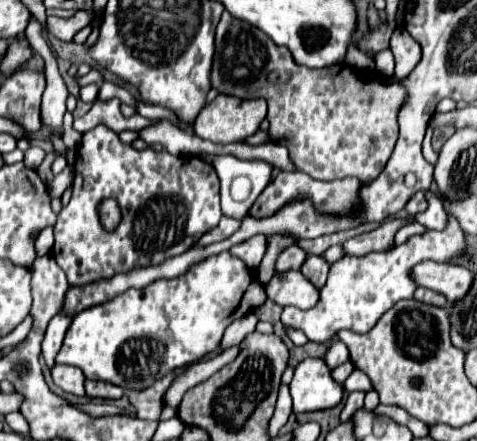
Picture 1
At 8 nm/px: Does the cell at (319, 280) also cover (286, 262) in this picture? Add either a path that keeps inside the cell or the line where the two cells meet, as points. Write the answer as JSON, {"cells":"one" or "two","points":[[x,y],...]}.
{"cells":"two","points":[[300,270],[302,268],[302,265],[304,264],[304,261],[306,261],[306,259],[309,257],[309,254]]}

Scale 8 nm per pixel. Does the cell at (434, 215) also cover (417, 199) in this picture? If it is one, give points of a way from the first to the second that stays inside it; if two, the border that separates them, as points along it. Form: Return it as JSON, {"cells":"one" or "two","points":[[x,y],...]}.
{"cells":"two","points":[[413,219],[416,213],[426,210],[427,201],[424,192]]}

